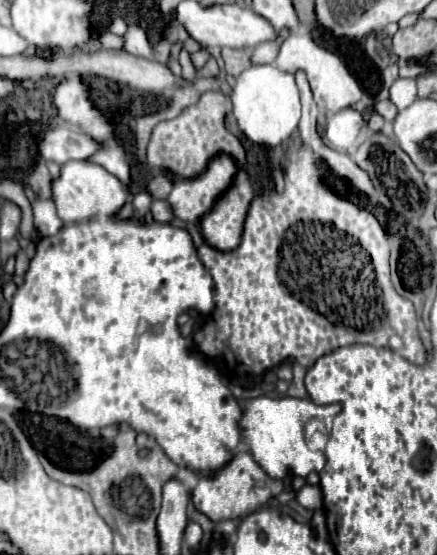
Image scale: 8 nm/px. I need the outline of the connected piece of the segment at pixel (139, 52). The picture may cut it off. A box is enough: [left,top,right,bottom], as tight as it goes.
[124,26,152,60]

